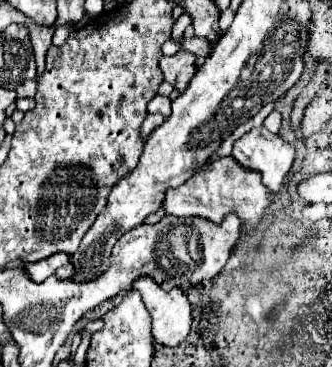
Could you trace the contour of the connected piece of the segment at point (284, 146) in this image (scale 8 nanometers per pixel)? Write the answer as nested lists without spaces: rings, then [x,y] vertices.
[[[265,126],[249,130],[233,144],[231,156],[247,170],[261,172],[263,184],[279,194],[295,160],[295,146]]]

